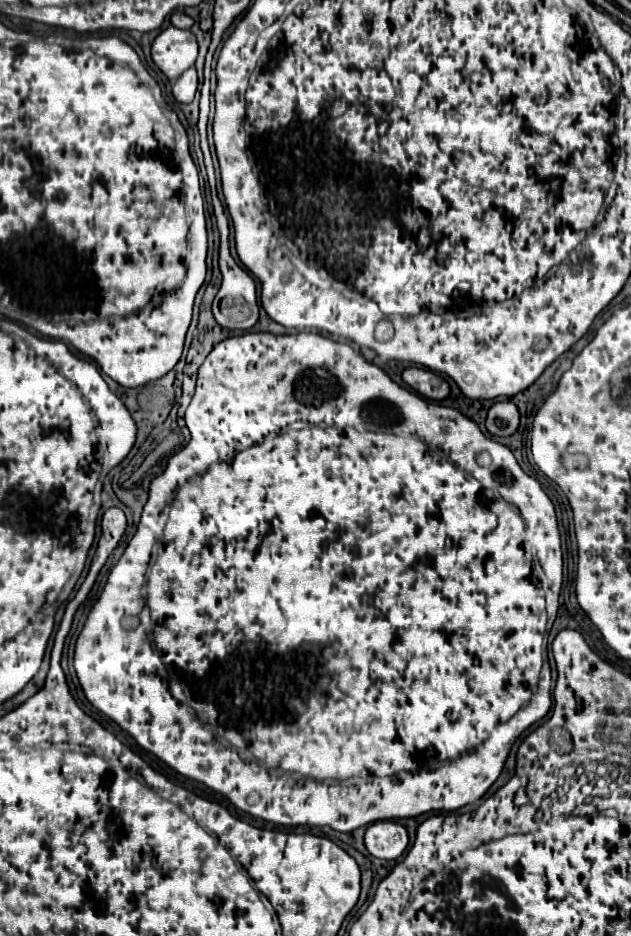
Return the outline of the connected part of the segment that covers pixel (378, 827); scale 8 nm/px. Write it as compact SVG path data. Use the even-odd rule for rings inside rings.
M374 822L366 830L364 844L372 856L382 860L394 860L408 846L408 832L398 822Z

